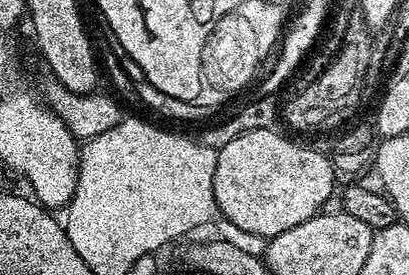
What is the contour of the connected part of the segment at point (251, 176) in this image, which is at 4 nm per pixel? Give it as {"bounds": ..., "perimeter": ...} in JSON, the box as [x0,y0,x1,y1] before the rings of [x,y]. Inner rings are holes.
{"bounds":[214,129,336,240],"perimeter":[[[277,129],[250,131],[236,136],[231,143],[218,151],[216,172],[214,173],[214,195],[218,205],[218,214],[226,217],[236,229],[245,234],[258,234],[267,240],[275,238],[296,224],[304,224],[313,214],[319,213],[334,190],[336,171],[325,153],[309,150],[306,146],[297,146],[289,142]]]}

